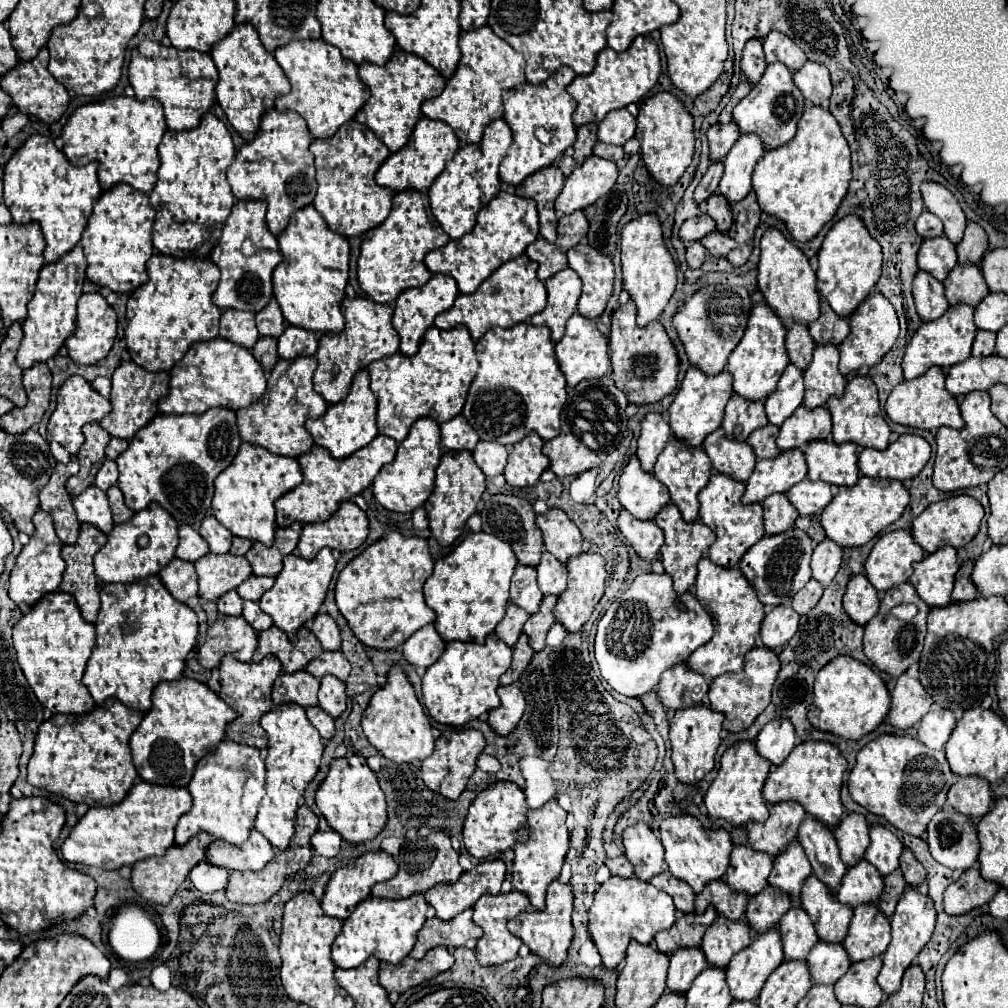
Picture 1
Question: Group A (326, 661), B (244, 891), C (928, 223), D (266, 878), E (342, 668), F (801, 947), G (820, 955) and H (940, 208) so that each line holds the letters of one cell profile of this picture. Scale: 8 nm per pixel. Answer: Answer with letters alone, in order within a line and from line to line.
A E
B D
C
F
G
H

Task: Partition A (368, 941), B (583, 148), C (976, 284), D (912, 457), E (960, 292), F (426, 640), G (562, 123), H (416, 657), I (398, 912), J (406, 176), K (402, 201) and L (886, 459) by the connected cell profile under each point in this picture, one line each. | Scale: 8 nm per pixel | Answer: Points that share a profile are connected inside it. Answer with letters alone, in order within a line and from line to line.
A I
B
C E
D L
F H
G
J
K

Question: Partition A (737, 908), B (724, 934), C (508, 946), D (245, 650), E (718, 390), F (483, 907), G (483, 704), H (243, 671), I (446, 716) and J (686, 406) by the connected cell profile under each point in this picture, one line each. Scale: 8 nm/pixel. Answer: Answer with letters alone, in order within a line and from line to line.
A
B
C F
D
E J
G I
H

